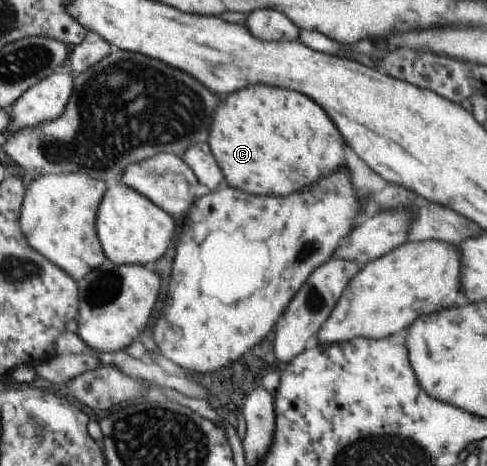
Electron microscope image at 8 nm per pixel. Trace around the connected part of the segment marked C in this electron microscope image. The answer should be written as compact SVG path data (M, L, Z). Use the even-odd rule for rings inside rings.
M246 86L234 94L224 96L220 106L214 108L210 122L208 146L228 186L244 190L248 194L272 194L286 196L314 182L316 178L330 174L344 162L342 138L334 124L328 120L324 110L310 98L284 88L274 86Z

